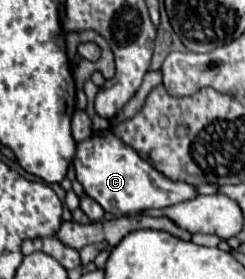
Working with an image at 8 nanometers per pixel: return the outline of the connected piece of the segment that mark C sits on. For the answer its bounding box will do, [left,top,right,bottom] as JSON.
[73,129,197,217]

